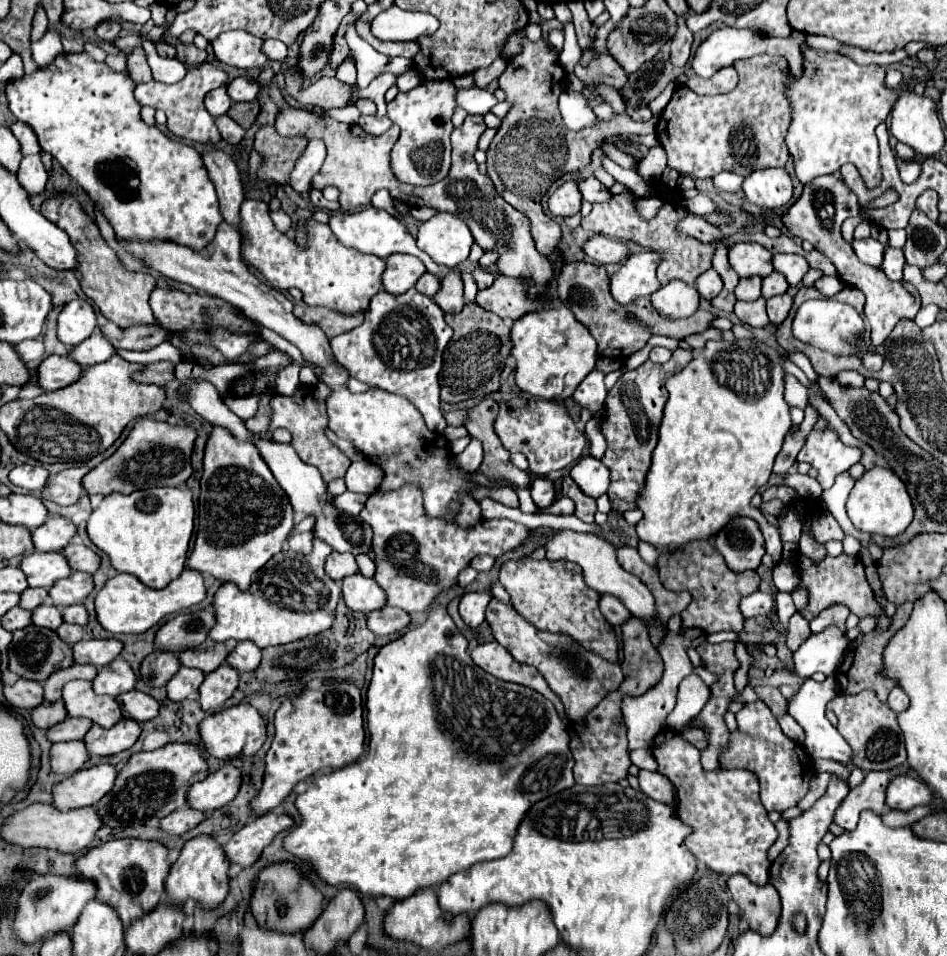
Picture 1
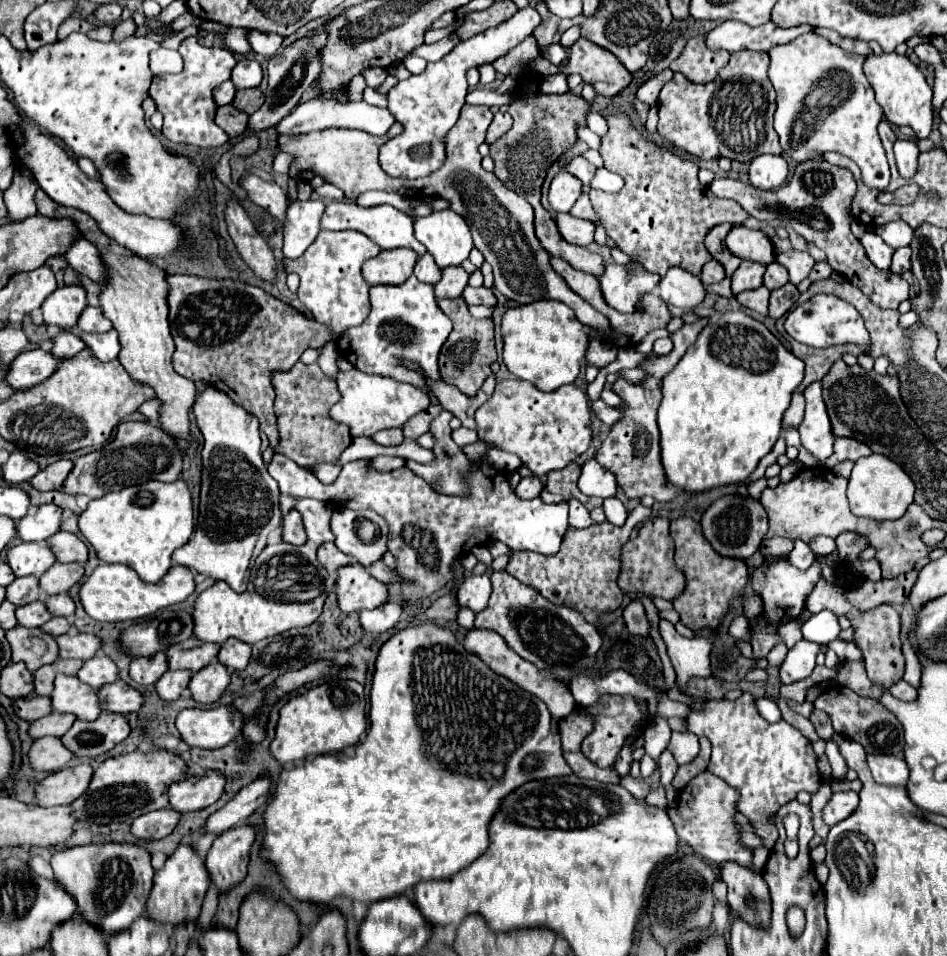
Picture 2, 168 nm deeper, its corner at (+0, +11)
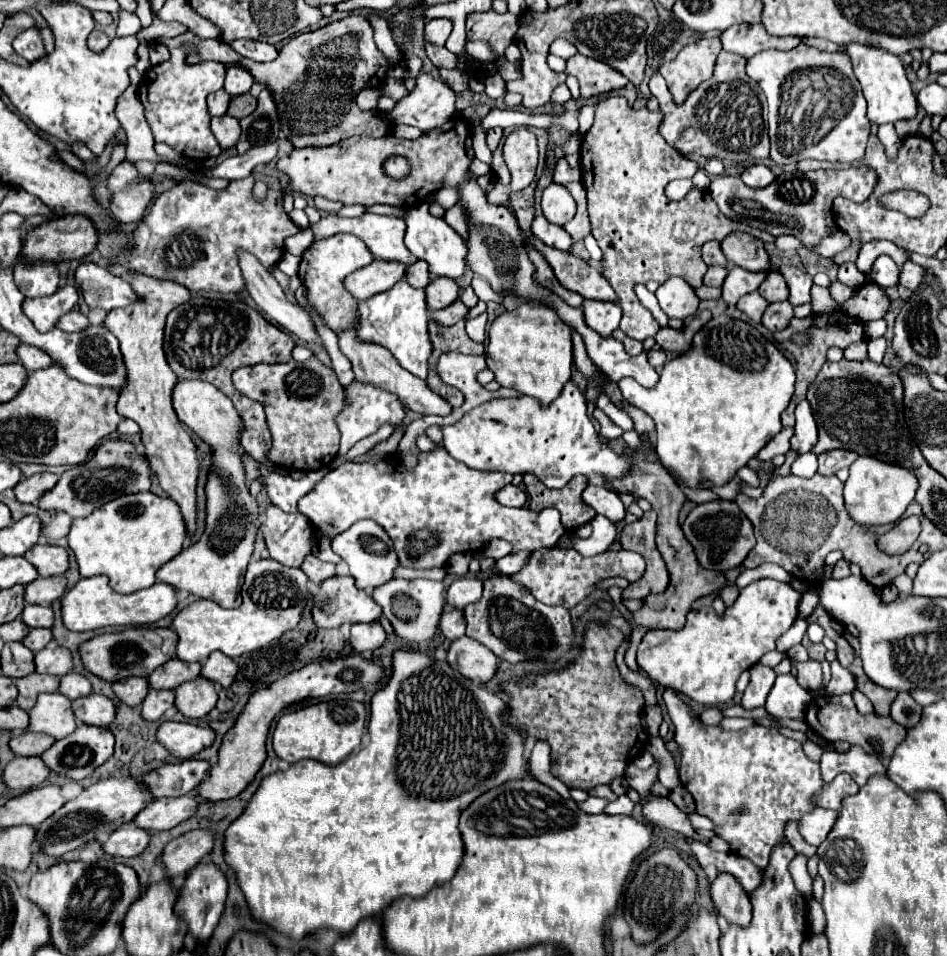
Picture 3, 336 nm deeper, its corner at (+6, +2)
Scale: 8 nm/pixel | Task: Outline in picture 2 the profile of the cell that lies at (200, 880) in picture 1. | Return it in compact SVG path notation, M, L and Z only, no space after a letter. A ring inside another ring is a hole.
M179 844L177 850L167 858L165 866L153 878L153 888L147 900L147 918L173 926L183 922L195 922L207 888L209 880L207 868L203 868L203 858L199 858L191 846Z

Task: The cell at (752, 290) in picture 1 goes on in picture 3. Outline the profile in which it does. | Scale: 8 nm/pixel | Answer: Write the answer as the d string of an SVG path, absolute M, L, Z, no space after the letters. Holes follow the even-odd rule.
M731 267L727 277L725 277L725 283L723 283L723 301L727 305L735 305L739 301L739 297L751 293L751 291L757 291L761 281L765 279L767 273L749 273L741 267Z

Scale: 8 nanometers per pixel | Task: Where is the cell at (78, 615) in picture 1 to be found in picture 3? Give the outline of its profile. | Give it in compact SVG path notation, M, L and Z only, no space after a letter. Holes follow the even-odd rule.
M27 605L21 613L21 619L31 627L51 627L53 625L53 609L45 605Z

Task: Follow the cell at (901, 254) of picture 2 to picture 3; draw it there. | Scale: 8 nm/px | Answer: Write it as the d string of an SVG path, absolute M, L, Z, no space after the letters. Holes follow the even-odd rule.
M905 261L903 265L901 265L901 275L899 275L899 285L903 285L903 287L907 287L907 289L917 289L919 287L919 283L923 281L923 267L919 267L919 265L915 265L915 263L911 263L911 261Z

